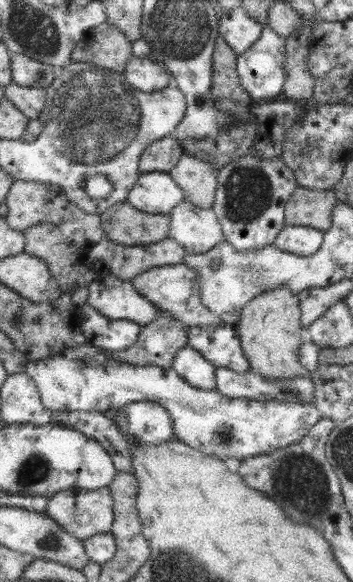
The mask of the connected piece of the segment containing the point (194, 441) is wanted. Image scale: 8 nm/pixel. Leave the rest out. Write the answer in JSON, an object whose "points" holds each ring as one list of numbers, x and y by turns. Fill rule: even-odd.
{"points":[[89,342,63,349,44,359,28,361,25,373,35,381,41,402,52,412,70,413,83,410,83,412,105,413,111,409,123,408,133,402,157,403,169,412,169,416,173,420,175,439,222,461,228,458,237,458,241,461,285,448,299,441,321,418,319,410,311,402,301,404,301,402,293,402,293,400,285,403,274,400,229,398,215,389,199,389,188,384,172,368,132,365,105,355,99,347]]}

